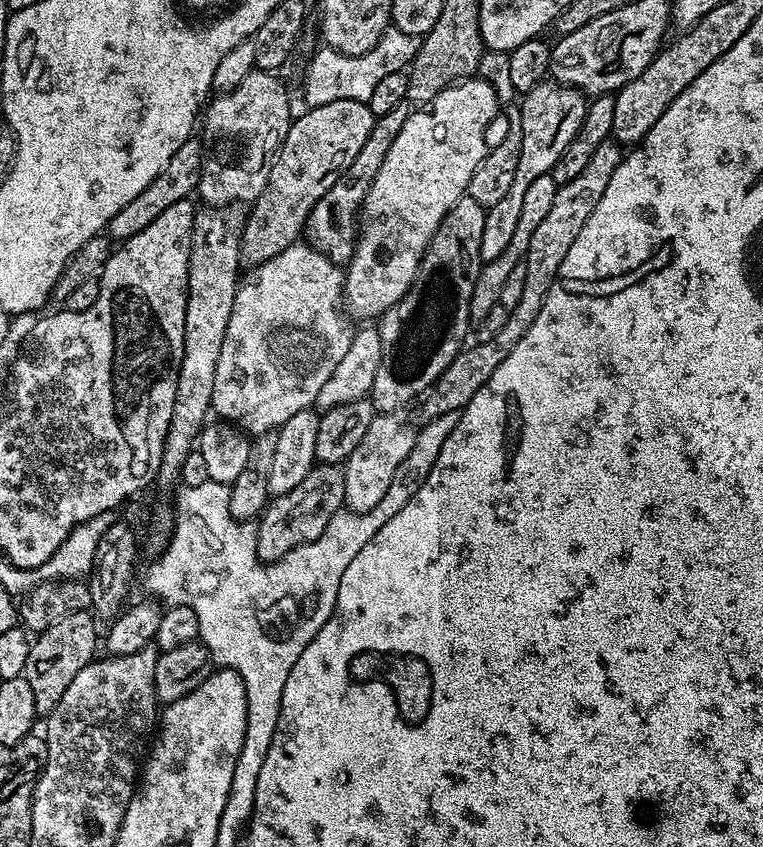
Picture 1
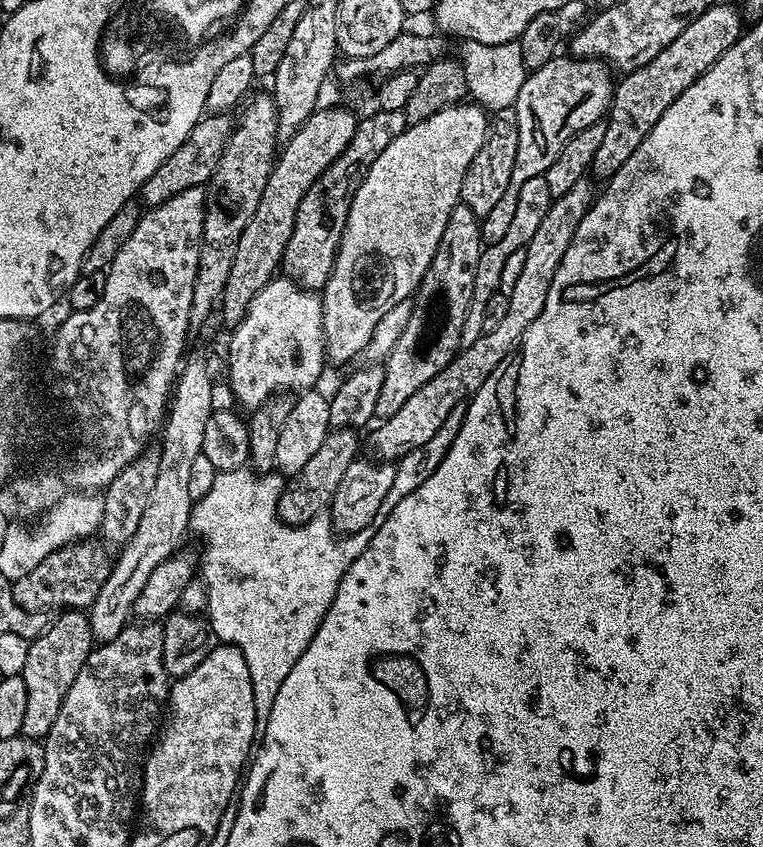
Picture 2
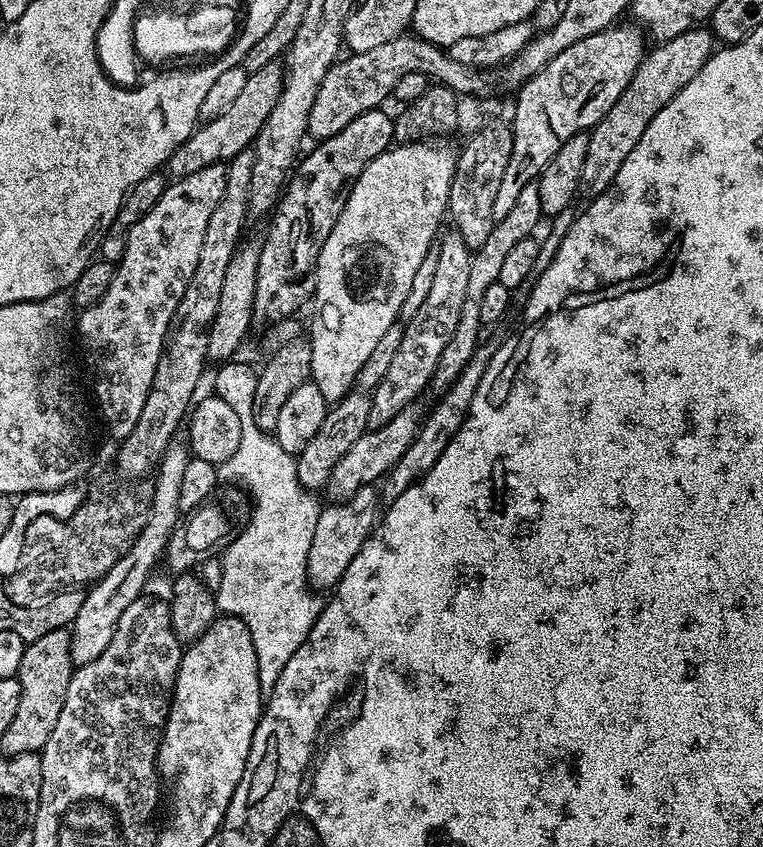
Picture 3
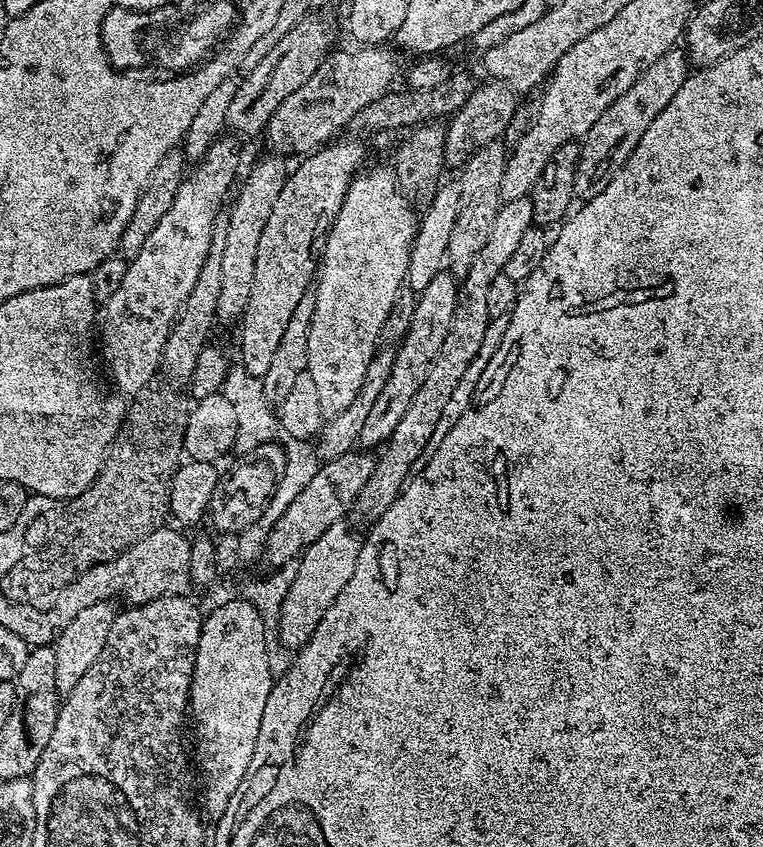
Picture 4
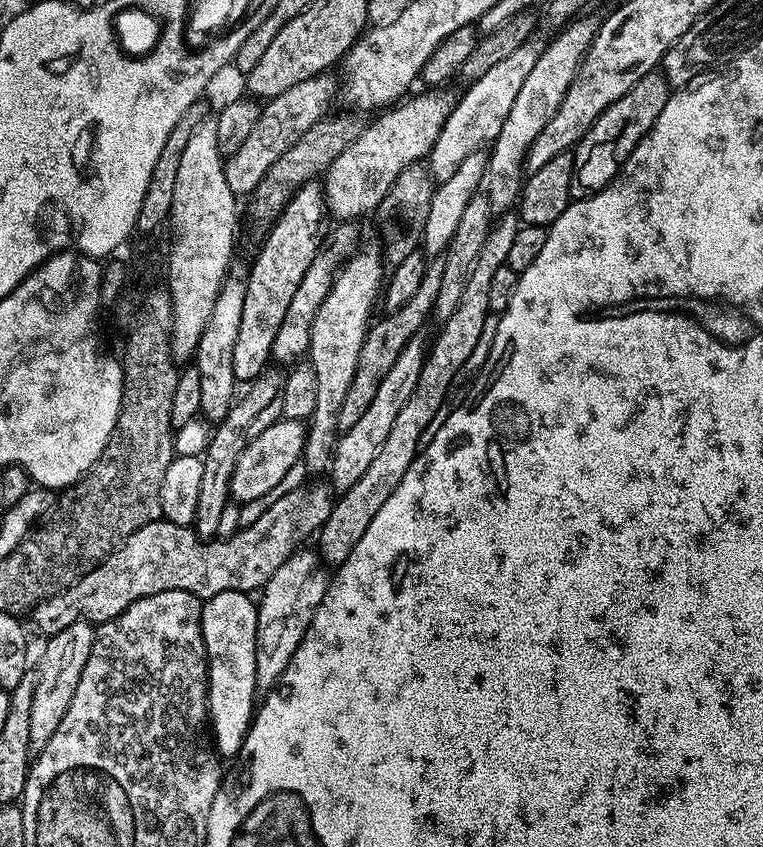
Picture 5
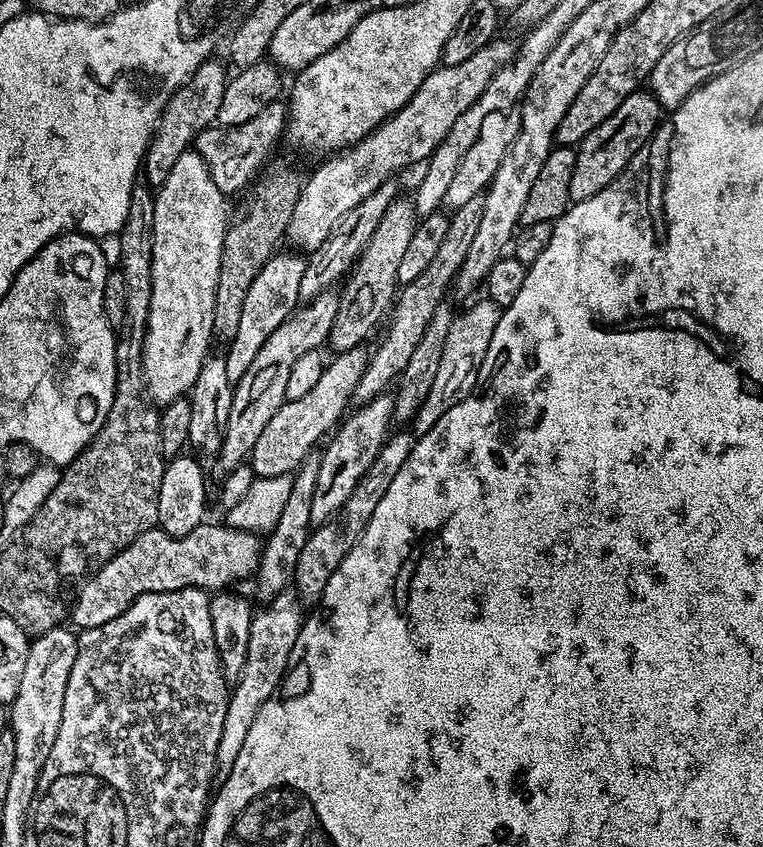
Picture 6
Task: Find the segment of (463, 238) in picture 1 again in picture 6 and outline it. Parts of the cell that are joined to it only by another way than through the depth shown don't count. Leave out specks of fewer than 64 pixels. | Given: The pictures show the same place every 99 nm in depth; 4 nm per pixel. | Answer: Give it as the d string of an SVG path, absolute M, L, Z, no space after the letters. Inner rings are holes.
M392 394L376 396L368 404L359 407L356 413L353 411L323 445L324 452L319 453L318 483L314 486L314 498L310 501L310 518L313 525L326 523L339 510L342 502L346 502L346 498L354 494L354 486L358 486L374 458L378 458L380 448L390 434L388 427L394 424L395 401L396 397Z

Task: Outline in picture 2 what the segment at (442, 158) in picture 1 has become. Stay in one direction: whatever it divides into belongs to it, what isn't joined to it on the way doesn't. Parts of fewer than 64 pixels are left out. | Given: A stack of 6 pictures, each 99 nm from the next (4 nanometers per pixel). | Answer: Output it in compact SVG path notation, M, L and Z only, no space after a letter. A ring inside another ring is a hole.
M475 102L455 104L446 110L438 110L438 114L430 114L430 118L426 118L422 122L409 124L402 134L398 134L398 138L394 138L394 142L390 142L390 146L386 146L386 150L382 150L382 154L378 154L378 158L374 158L370 170L364 175L364 180L358 186L358 190L352 199L350 214L346 218L346 226L342 234L342 242L336 251L336 261L332 267L330 278L325 282L320 296L322 330L324 331L324 354L331 363L333 360L336 364L344 364L347 360L354 359L355 356L359 357L363 353L366 342L370 342L370 334L374 334L374 326L378 326L378 322L382 322L382 314L386 314L386 310L398 306L398 302L409 299L419 288L430 262L434 262L438 242L442 242L442 230L446 230L450 210L454 210L457 204L460 203L462 178L466 178L466 170L470 166L470 162L474 162L474 154L478 154L484 137L488 134L489 119L489 113L485 112Z

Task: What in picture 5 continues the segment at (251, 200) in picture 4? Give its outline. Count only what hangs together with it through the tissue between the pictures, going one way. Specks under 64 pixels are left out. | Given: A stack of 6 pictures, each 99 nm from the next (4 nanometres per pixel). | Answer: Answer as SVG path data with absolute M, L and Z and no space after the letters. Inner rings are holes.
M236 270L229 271L224 278L223 286L218 290L218 298L214 298L214 308L210 310L210 318L206 318L202 338L196 347L194 366L202 378L200 411L212 422L219 422L226 418L226 414L234 403L234 397L237 395L234 342L238 342L238 329L242 326L242 305L246 302L247 285L247 279L241 273L239 276Z

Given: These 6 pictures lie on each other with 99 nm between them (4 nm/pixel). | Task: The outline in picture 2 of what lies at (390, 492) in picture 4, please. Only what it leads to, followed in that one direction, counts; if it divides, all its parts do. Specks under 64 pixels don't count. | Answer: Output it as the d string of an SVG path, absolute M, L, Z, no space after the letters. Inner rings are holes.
M535 176L528 179L522 190L518 190L518 203L514 210L514 218L510 226L506 229L506 235L499 242L484 244L480 249L478 258L478 270L474 270L474 290L470 298L470 306L466 310L466 322L462 322L461 345L471 346L478 342L478 338L486 330L484 319L486 318L486 302L490 302L490 294L500 291L502 282L502 269L506 267L506 258L514 254L514 250L524 250L524 247L534 238L538 226L542 226L542 218L546 218L546 210L550 210L554 197L550 194L550 189L546 187L544 176Z

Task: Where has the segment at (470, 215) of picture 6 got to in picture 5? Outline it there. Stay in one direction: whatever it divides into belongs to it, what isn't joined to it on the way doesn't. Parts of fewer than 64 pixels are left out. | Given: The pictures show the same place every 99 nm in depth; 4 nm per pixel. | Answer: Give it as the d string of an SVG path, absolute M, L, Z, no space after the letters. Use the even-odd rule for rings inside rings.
M436 258L425 267L422 286L418 286L418 294L413 294L410 302L402 306L402 310L396 310L385 315L385 320L377 319L371 325L362 342L362 350L358 354L358 366L354 370L354 382L350 382L350 390L346 390L346 402L342 402L342 410L338 414L337 429L340 432L350 430L362 414L366 414L366 406L374 402L374 394L378 394L378 386L382 386L382 378L386 378L390 366L394 366L394 361L398 359L398 354L402 354L402 346L410 342L421 331L420 327L427 322L428 316L433 315L438 298L438 290L442 290L442 266L443 259Z

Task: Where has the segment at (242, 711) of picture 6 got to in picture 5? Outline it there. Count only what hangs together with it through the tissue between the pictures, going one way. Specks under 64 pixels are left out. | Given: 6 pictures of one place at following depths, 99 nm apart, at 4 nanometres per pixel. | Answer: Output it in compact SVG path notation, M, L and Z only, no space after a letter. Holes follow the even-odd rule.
M297 550L290 558L286 558L286 562L282 562L278 570L274 570L274 578L264 584L258 596L256 686L260 690L275 688L286 666L290 666L290 658L294 658L302 638L312 625L314 614L330 583L330 572L324 561L315 551L304 551Z

